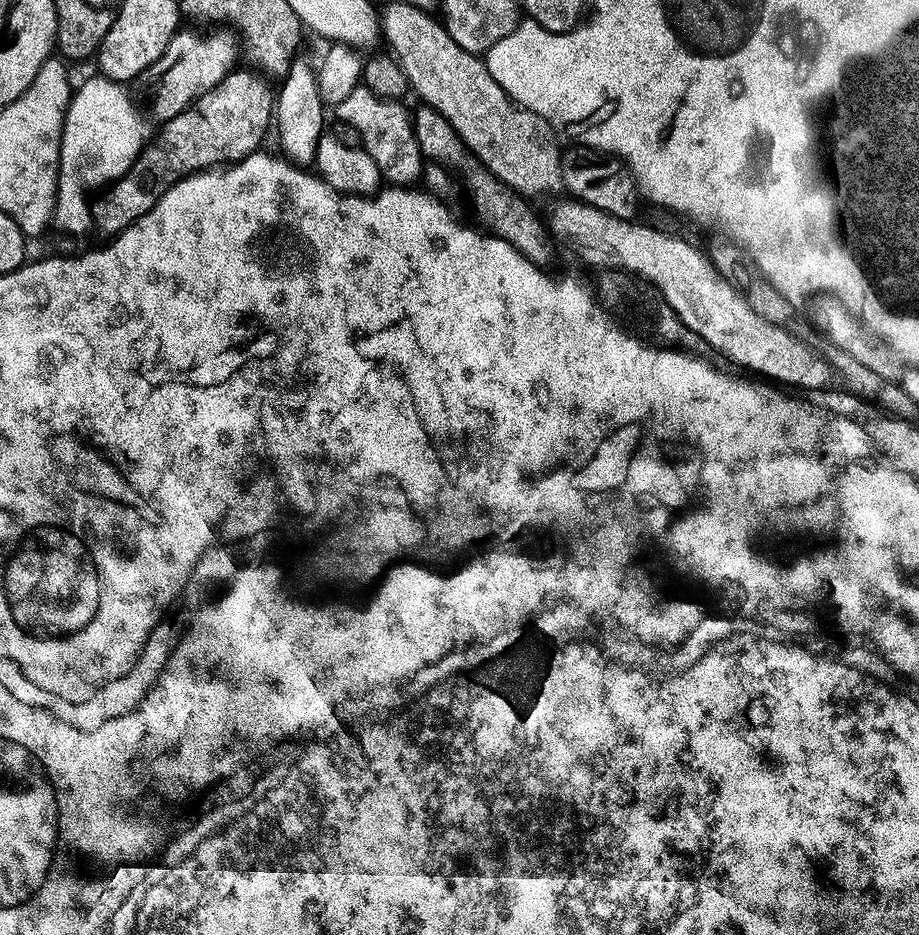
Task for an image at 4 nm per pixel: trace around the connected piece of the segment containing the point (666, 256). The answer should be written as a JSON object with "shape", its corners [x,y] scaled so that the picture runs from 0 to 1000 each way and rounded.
{"shape":[[[614,212],[601,227],[598,244],[606,253],[609,251],[616,260],[624,261],[632,276],[649,289],[674,289],[695,297],[702,305],[711,304],[723,316],[721,324],[736,333],[736,338],[752,355],[761,363],[763,359],[790,384],[815,394],[818,397],[815,399],[862,417],[896,417],[906,410],[908,397],[891,375],[827,340],[813,325],[810,313],[775,283],[765,268],[762,271],[740,252],[696,239],[674,235],[626,212]]]}

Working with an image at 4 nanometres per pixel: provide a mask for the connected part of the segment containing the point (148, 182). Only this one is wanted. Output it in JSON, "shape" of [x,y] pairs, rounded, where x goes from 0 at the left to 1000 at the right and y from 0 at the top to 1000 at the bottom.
{"shape":[[[277,75],[249,77],[237,92],[233,92],[224,101],[220,101],[198,122],[177,129],[174,142],[164,147],[163,153],[158,155],[152,168],[149,169],[144,180],[132,193],[127,193],[121,201],[116,202],[115,209],[108,215],[107,226],[102,231],[102,244],[110,248],[113,255],[127,252],[129,248],[136,248],[147,235],[152,235],[155,229],[159,229],[181,207],[183,203],[196,193],[214,184],[221,184],[229,180],[237,180],[250,175],[257,175],[266,171],[274,164],[284,161],[287,144],[298,133],[298,94],[284,78]]]}

